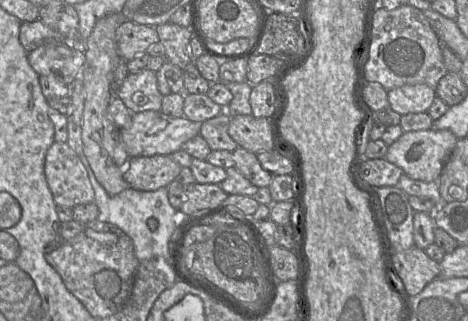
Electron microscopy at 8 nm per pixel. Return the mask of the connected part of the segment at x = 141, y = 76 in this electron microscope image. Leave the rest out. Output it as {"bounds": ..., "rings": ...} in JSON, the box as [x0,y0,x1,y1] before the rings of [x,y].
{"bounds":[114,68,164,113],"rings":[[[148,68],[129,73],[114,95],[134,113],[161,111],[164,96],[159,91],[156,72]]]}

